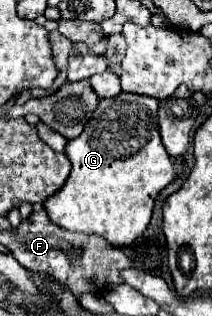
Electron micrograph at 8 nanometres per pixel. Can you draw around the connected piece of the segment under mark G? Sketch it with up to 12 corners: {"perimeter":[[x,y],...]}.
{"perimeter":[[157,98],[99,102],[53,224],[127,246],[175,178]]}

